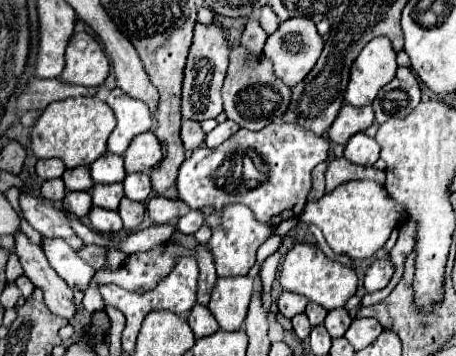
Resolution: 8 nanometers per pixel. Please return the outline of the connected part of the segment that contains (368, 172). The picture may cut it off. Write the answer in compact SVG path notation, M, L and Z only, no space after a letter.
M344 157L340 159L332 159L328 163L326 169L326 191L332 191L334 187L338 187L340 183L346 183L350 179L372 179L376 183L384 183L384 171L376 169L376 167L358 167L350 161L346 161Z

